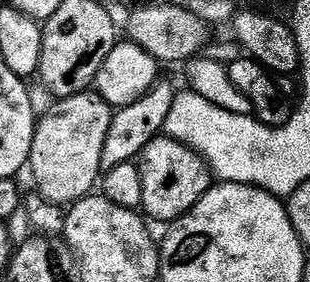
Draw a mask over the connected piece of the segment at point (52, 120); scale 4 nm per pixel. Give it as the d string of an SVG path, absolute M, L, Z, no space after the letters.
M95 92L75 94L53 103L37 121L30 171L36 181L35 189L41 197L67 208L89 197L101 181L102 148L106 144L106 132L110 132L114 110L106 99Z

